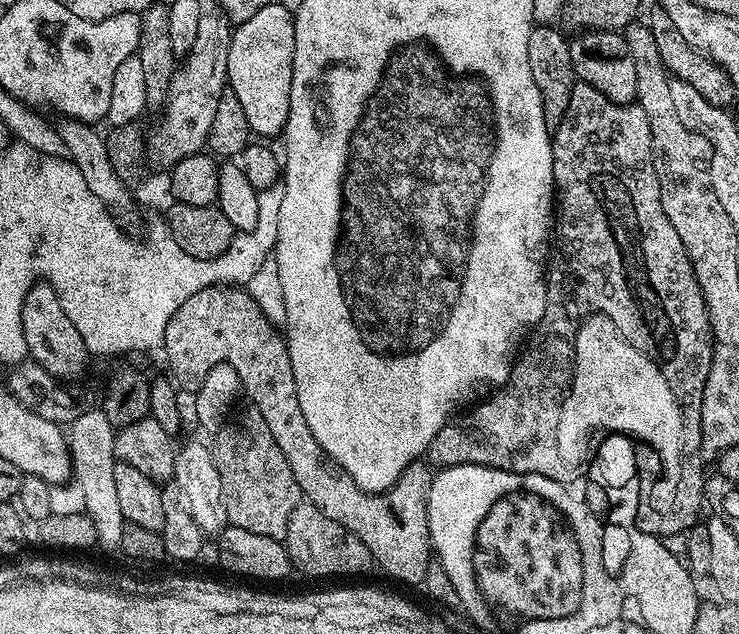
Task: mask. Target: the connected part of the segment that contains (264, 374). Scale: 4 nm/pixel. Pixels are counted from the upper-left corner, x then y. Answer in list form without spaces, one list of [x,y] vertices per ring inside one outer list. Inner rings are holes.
[[[243,287],[199,290],[174,310],[170,322],[166,322],[162,355],[168,359],[171,379],[186,392],[196,393],[214,366],[238,365],[243,391],[252,399],[251,407],[266,418],[266,426],[270,426],[278,450],[286,454],[286,462],[290,462],[290,470],[294,470],[303,499],[358,537],[386,575],[404,584],[423,585],[434,556],[428,525],[433,469],[419,459],[402,470],[387,492],[362,491],[343,466],[325,454],[314,434],[310,434],[306,414],[302,414],[302,406],[298,406],[288,341],[276,333],[276,328]]]

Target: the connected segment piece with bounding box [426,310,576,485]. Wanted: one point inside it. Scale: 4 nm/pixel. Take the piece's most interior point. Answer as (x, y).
(515, 428)

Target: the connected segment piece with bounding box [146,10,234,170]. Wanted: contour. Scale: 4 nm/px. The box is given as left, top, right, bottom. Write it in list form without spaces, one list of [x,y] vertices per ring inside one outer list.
[[[205,11],[198,25],[194,46],[172,73],[168,86],[168,99],[164,101],[164,121],[146,136],[148,160],[164,170],[171,169],[182,158],[201,151],[208,143],[210,122],[218,110],[218,98],[226,91],[228,82],[228,51],[234,28],[227,15],[219,11]]]

